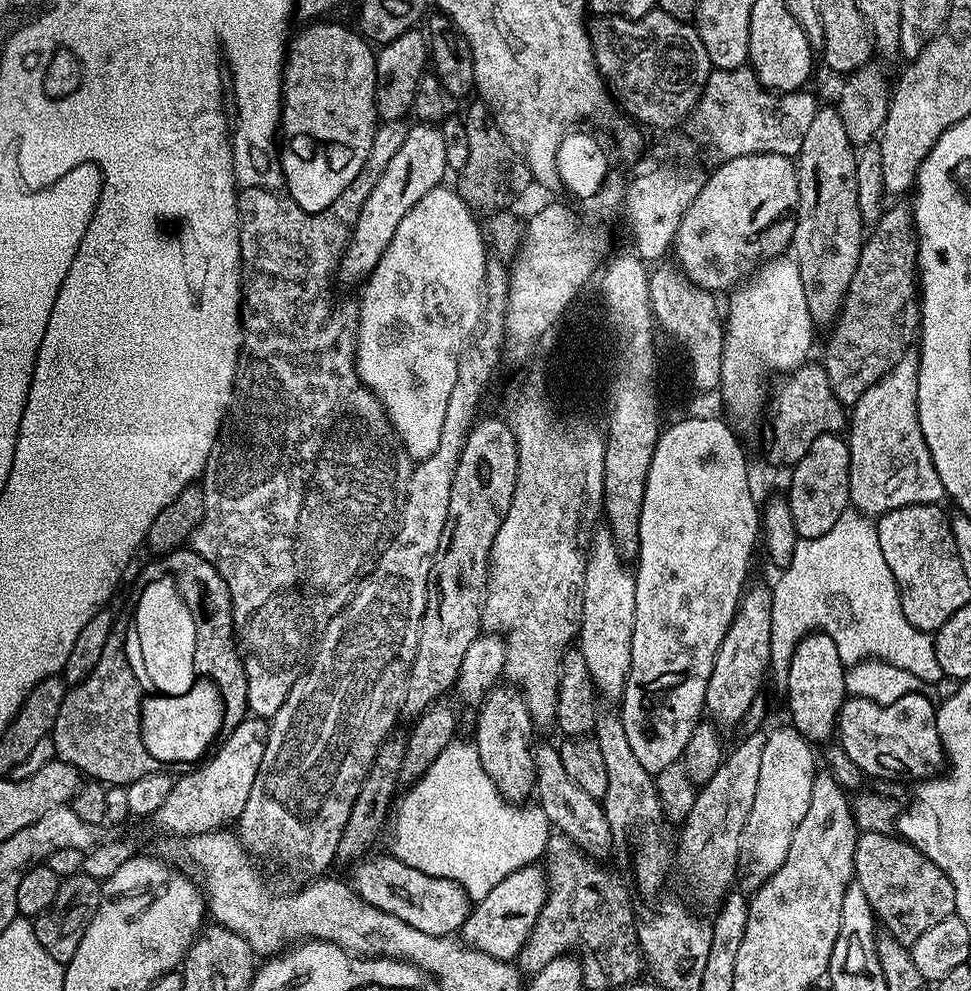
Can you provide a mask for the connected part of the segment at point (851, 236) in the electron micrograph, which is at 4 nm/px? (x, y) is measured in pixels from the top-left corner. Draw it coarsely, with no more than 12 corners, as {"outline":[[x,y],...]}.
{"outline":[[839,107],[794,160],[790,245],[816,326],[835,324],[866,225]]}

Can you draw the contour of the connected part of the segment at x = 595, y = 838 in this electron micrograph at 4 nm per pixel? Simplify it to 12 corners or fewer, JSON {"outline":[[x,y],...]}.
{"outline":[[537,743],[534,796],[585,856],[611,853],[604,805],[578,790],[559,747]]}

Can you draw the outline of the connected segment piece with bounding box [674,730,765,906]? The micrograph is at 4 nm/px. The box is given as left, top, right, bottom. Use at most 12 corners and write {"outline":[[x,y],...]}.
{"outline":[[753,731],[697,791],[674,860],[696,900],[737,879],[762,766]]}

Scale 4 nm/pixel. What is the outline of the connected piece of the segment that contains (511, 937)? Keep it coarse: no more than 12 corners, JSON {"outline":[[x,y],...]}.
{"outline":[[539,863],[475,901],[463,943],[495,960],[520,955],[547,897]]}

